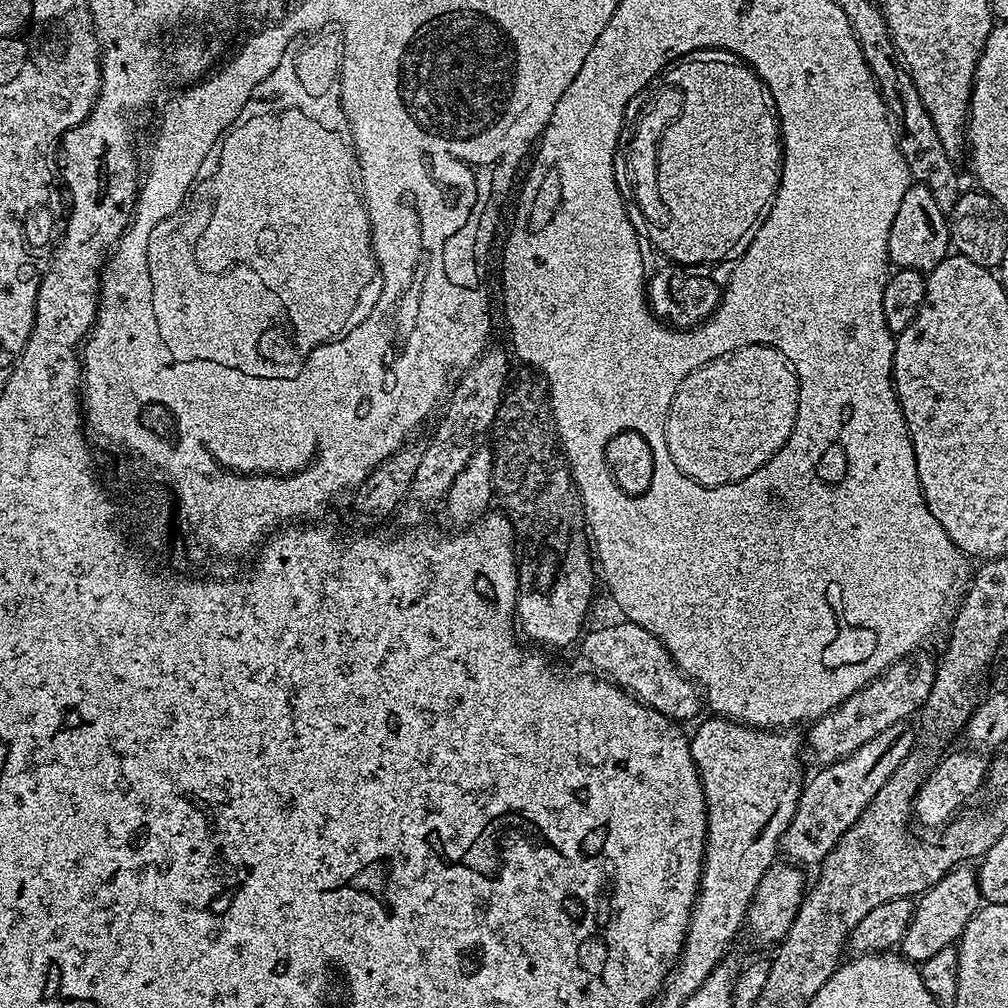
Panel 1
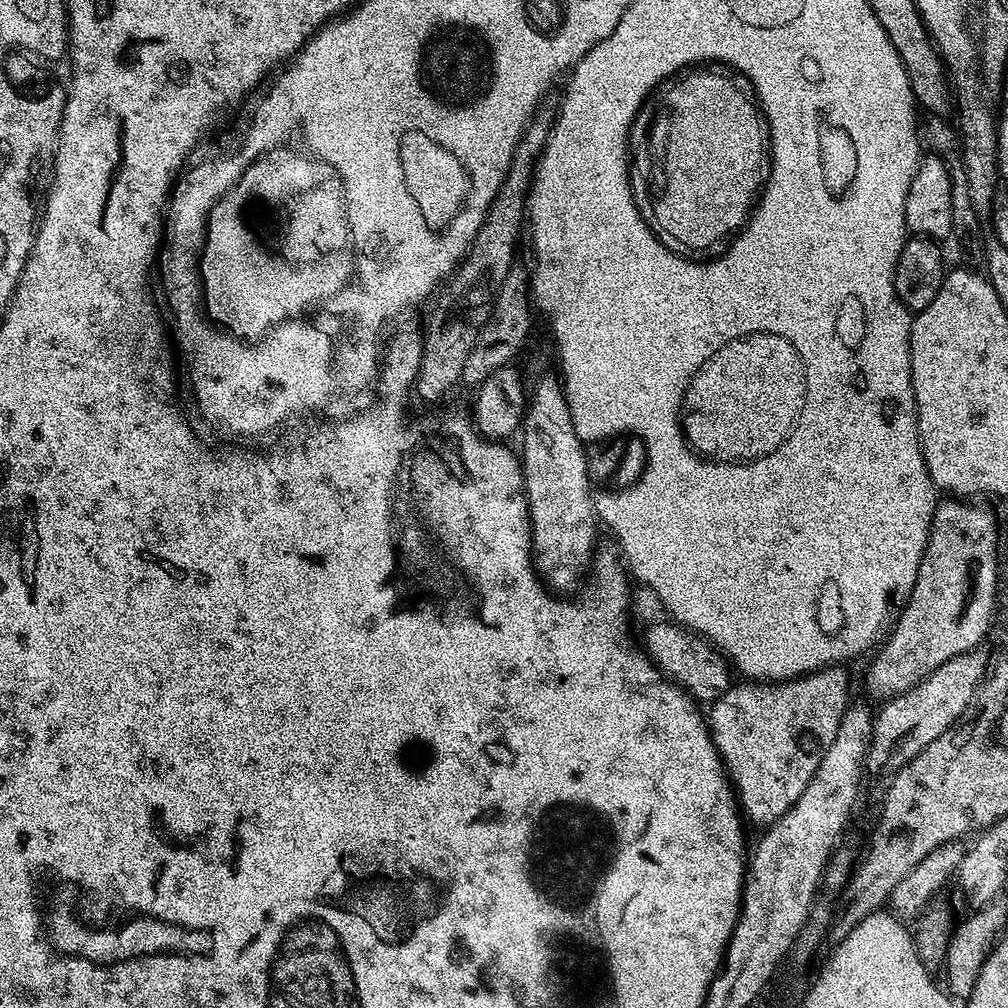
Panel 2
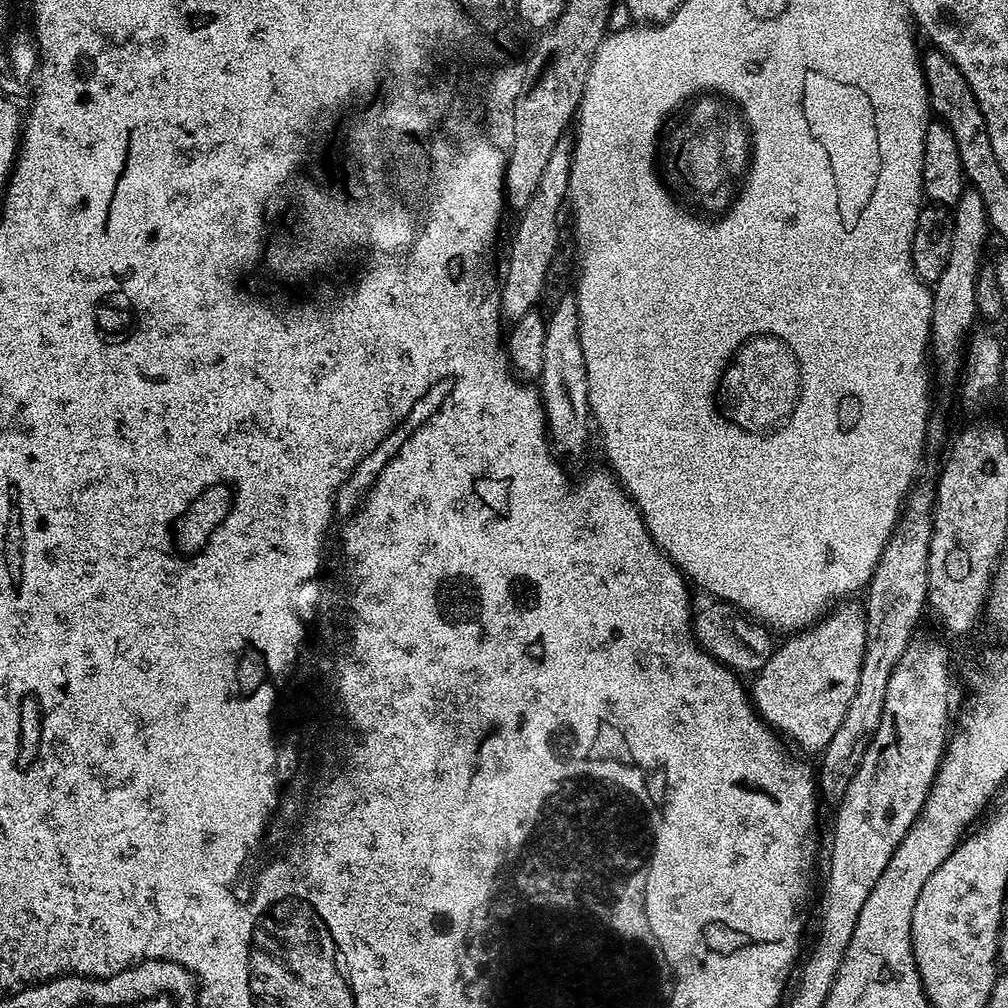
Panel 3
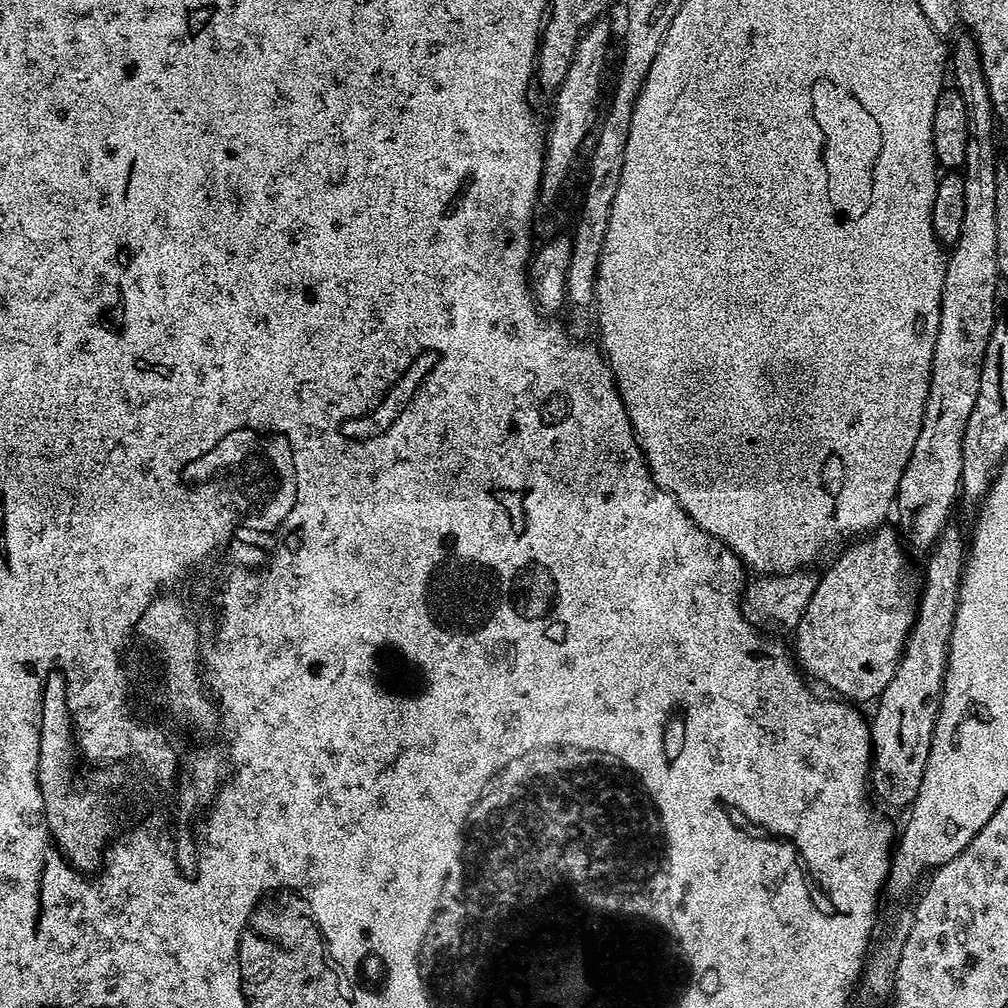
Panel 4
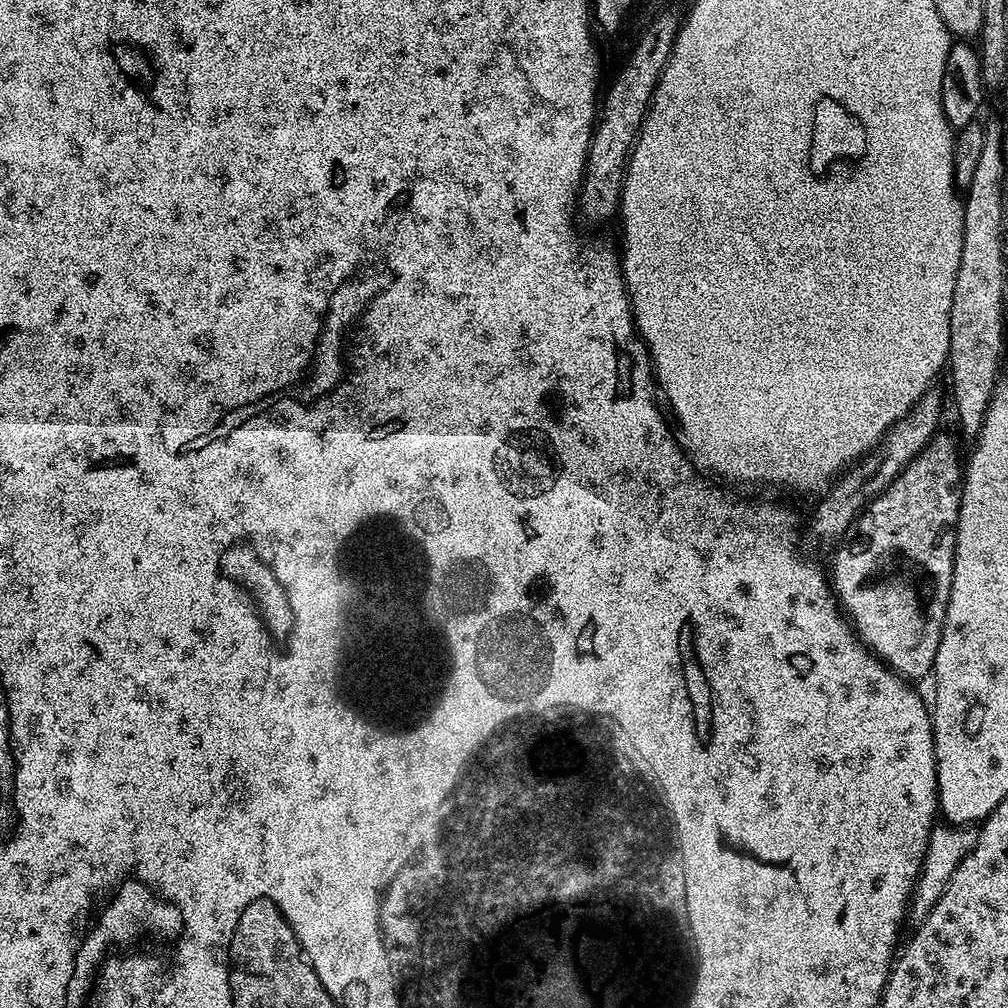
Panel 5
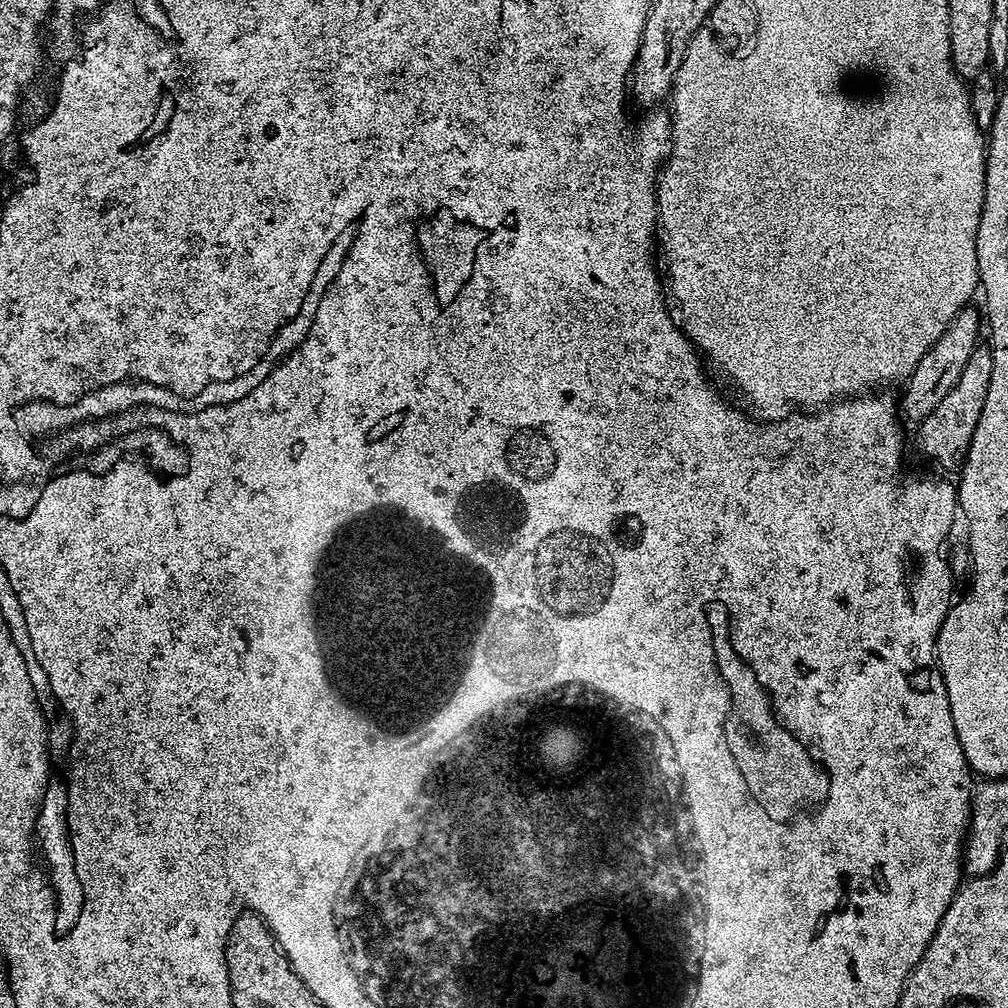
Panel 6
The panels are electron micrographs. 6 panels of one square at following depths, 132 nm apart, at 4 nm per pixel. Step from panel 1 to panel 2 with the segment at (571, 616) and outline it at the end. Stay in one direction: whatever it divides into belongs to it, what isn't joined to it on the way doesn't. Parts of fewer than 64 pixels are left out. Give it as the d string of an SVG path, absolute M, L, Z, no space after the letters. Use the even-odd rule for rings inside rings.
M544 374L539 377L540 382L537 384L536 390L533 393L531 391L530 403L524 414L522 425L524 493L528 496L528 517L532 523L534 567L541 581L553 593L572 594L581 587L582 581L589 575L594 559L594 549L597 547L598 517L594 499L594 484L592 486L592 480L588 477L588 456L584 453L586 444L578 438L576 433L570 416L570 406L564 393L564 385L555 375L553 376Z

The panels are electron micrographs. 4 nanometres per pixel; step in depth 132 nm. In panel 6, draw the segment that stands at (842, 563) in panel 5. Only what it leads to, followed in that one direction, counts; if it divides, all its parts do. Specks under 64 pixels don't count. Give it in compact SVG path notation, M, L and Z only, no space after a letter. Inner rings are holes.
M984 346L976 347L963 367L958 382L954 382L954 387L950 389L950 394L946 394L946 398L942 398L942 402L930 410L925 420L919 421L920 452L938 467L956 470L963 465L964 455L968 453L974 430L978 426L978 418L982 418L982 406L986 406L986 390L990 390L991 373L991 351Z

